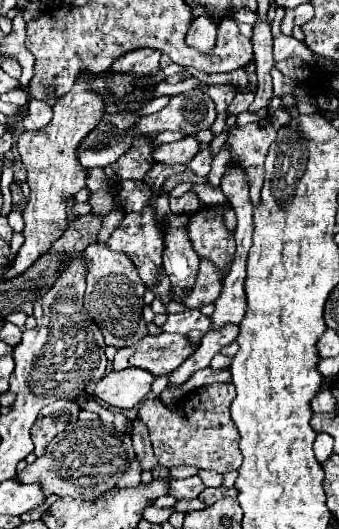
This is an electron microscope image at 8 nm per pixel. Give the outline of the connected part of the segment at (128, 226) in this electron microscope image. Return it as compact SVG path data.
M149 203L145 205L139 213L131 213L131 217L123 217L123 221L117 225L117 229L111 233L107 247L111 251L119 251L125 253L131 263L137 267L141 281L147 287L155 287L159 283L159 273L163 271L161 265L161 253L163 253L163 231L157 225L157 217L155 217L155 207Z

